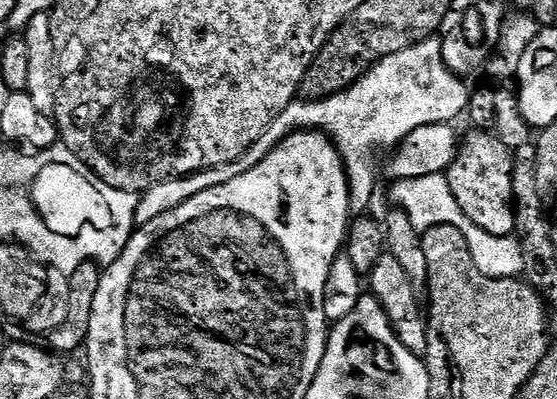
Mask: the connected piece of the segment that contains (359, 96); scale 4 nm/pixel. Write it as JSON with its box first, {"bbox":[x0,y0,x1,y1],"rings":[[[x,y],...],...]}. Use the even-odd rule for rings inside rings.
{"bbox":[136,37,470,225],"rings":[[[433,37],[414,45],[410,49],[402,49],[402,53],[394,53],[372,66],[356,83],[351,83],[345,91],[339,91],[333,95],[327,95],[325,99],[311,101],[293,101],[282,114],[271,123],[258,141],[254,141],[235,161],[212,167],[208,171],[194,171],[191,175],[178,175],[170,179],[162,179],[159,183],[152,184],[147,191],[140,195],[140,204],[136,210],[137,224],[143,225],[154,221],[154,217],[162,217],[170,209],[178,209],[182,201],[190,201],[198,193],[206,189],[214,189],[214,185],[226,185],[226,181],[234,181],[242,173],[246,173],[254,165],[258,165],[269,153],[288,135],[296,131],[322,131],[335,143],[340,150],[340,158],[344,160],[344,170],[348,172],[348,190],[352,193],[352,209],[356,213],[364,213],[369,210],[372,198],[376,195],[376,171],[378,175],[378,163],[372,160],[372,151],[380,151],[383,147],[395,149],[400,142],[414,129],[422,129],[422,125],[434,125],[435,123],[451,124],[465,114],[470,98],[469,88],[464,88],[465,80],[455,75],[446,65],[442,57],[442,45],[439,38]]]}

